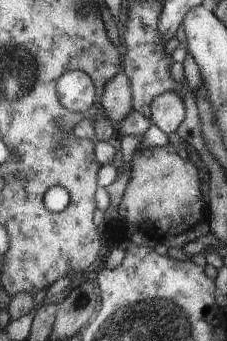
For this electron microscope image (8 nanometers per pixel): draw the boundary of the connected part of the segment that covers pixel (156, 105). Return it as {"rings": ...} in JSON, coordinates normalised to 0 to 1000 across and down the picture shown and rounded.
{"rings":[[[736,264],[665,293],[656,346],[709,384],[744,396],[797,375],[811,302],[762,264]]]}

